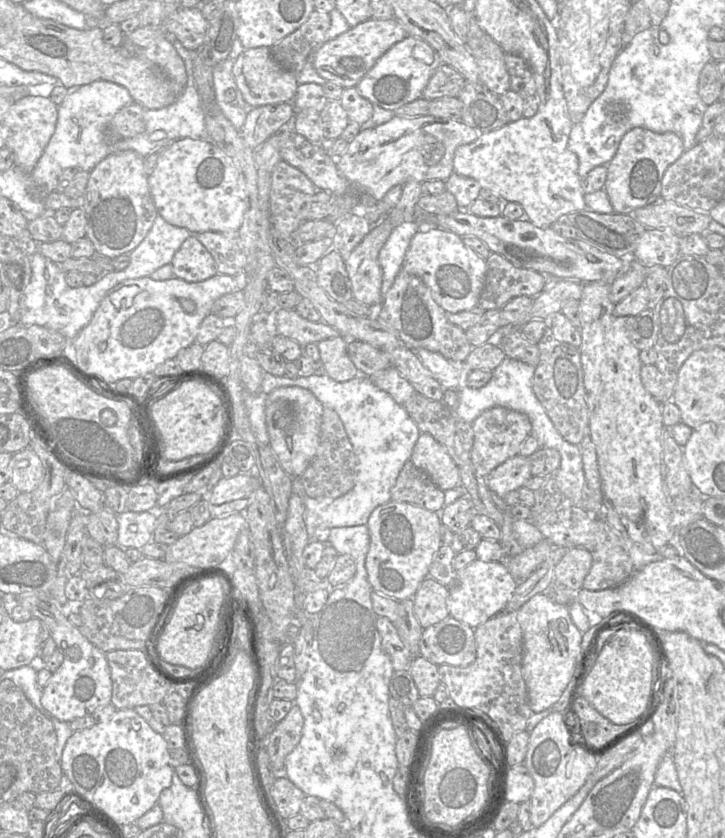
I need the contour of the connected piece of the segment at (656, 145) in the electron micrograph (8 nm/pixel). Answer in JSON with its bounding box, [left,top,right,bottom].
[604,127,684,214]

